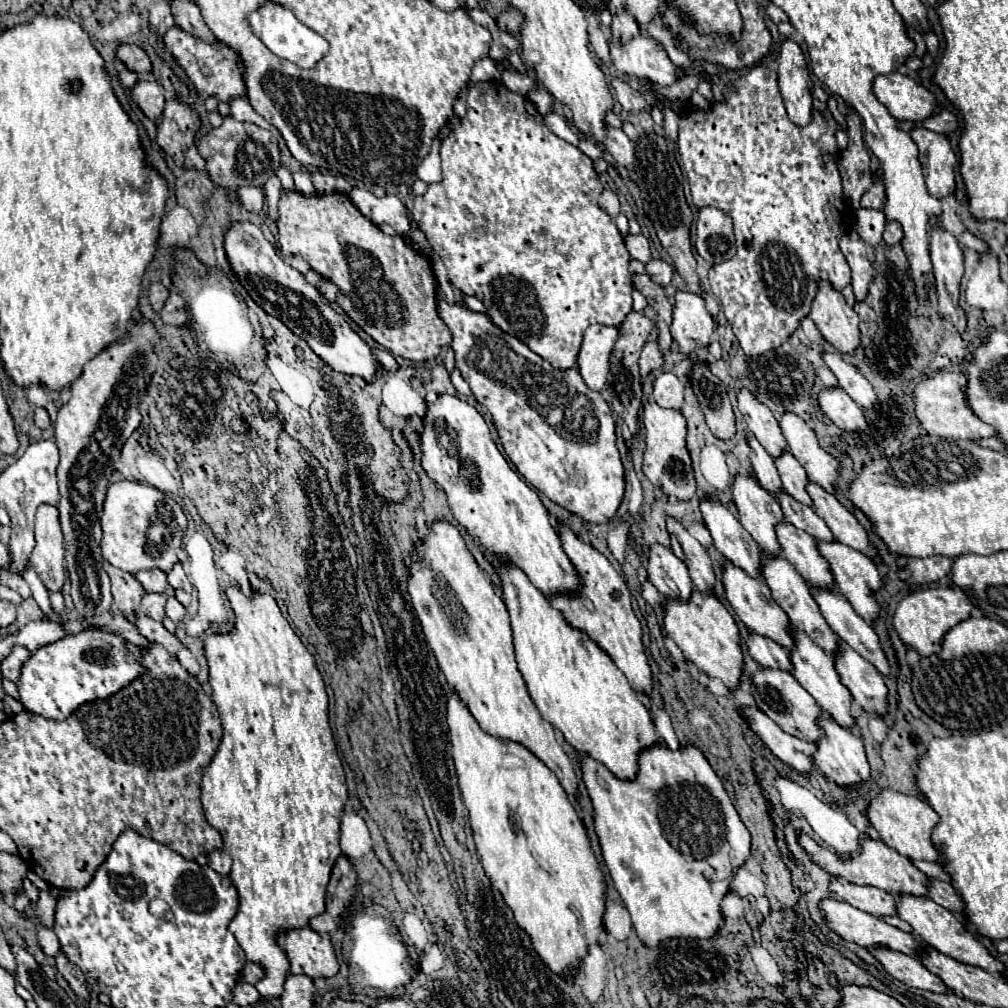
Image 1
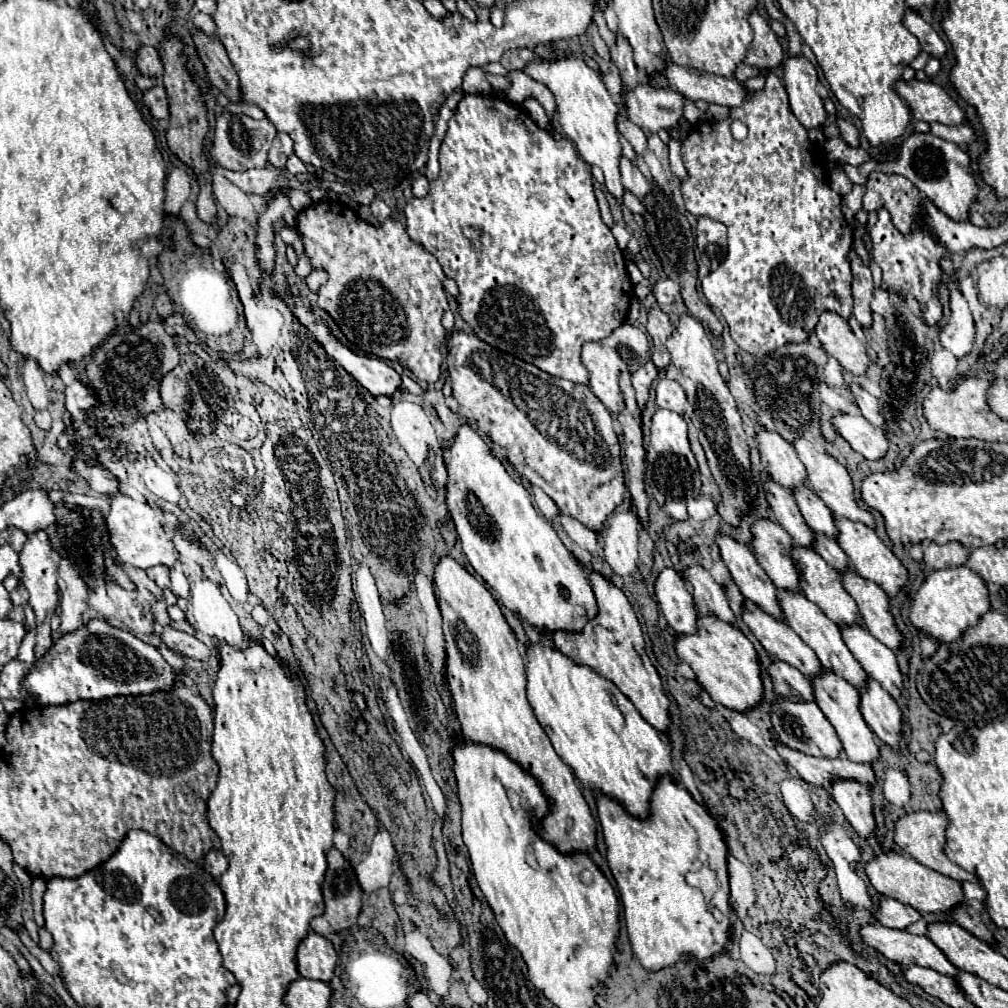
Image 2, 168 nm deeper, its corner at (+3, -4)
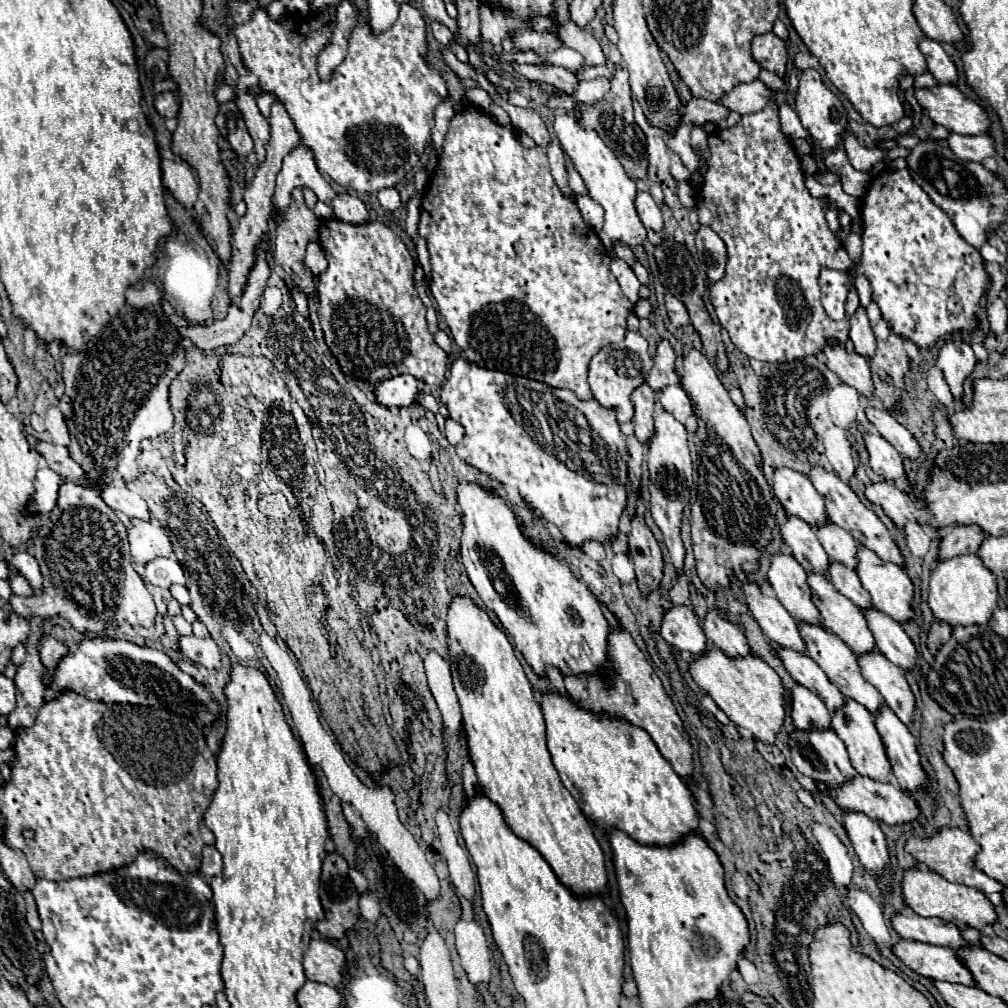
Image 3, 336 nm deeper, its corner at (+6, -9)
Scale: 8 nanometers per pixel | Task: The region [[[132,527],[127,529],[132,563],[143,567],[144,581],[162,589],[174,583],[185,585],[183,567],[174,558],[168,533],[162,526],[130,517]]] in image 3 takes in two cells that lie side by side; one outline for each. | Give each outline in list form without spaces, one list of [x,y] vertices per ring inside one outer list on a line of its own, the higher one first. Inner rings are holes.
[[[130,517],[132,527],[127,529],[132,563],[144,567],[154,558],[174,558],[168,533],[162,526]]]
[[[158,557],[145,564],[144,581],[162,589],[169,589],[174,583],[185,585],[186,578],[183,567],[176,558]]]

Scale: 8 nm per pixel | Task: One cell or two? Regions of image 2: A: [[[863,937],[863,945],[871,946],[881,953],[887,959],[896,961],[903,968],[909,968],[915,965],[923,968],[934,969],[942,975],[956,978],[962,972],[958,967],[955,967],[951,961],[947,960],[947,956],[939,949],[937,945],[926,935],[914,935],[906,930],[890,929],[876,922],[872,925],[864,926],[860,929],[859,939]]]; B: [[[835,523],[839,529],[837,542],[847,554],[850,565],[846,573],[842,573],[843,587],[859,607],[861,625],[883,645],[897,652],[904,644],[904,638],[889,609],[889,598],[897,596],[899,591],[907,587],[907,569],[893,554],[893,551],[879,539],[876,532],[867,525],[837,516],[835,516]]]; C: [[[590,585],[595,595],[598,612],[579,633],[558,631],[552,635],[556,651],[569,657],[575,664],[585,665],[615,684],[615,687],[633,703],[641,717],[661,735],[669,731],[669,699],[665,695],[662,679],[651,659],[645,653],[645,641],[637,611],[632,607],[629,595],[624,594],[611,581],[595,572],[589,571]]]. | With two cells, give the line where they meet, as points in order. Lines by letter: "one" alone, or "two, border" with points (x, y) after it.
A: one
B: two, border (850, 568), (864, 578), (874, 582), (889, 597)
C: one

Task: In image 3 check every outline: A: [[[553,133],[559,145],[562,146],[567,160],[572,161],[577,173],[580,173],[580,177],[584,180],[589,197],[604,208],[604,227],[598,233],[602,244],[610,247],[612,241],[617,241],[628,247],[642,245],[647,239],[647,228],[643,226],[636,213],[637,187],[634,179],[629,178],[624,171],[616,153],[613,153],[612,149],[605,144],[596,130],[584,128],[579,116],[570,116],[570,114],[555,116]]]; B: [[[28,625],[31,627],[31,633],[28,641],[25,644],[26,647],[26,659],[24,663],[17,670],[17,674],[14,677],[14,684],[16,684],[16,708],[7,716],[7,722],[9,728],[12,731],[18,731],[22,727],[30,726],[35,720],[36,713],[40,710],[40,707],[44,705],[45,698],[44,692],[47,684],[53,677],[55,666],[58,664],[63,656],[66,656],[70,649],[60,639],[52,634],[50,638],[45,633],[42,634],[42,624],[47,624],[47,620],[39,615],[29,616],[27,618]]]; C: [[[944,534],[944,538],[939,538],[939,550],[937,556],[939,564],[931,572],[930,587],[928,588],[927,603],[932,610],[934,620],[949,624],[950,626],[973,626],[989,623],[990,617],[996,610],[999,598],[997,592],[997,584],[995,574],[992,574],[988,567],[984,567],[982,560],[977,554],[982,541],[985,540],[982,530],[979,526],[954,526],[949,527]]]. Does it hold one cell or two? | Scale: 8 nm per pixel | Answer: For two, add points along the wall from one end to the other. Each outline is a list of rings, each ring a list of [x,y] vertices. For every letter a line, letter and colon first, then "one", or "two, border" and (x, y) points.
A: one
B: two, border (44, 635), (40, 643), (39, 656), (44, 668), (42, 679), (46, 685)
C: two, border (976, 553), (956, 555), (939, 561)

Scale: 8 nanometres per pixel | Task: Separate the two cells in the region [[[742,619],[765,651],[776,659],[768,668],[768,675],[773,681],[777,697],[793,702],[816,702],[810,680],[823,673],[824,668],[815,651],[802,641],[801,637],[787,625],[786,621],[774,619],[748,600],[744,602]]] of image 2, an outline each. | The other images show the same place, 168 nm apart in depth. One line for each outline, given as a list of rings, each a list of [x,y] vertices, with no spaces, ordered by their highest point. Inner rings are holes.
[[[748,600],[744,602],[742,619],[771,657],[783,661],[783,663],[787,663],[791,667],[795,667],[809,680],[818,677],[818,675],[824,672],[823,665],[821,665],[821,661],[819,661],[815,651],[802,641],[801,637],[787,625],[786,621],[774,619],[774,617],[763,612],[762,609],[759,609],[757,605]]]
[[[775,660],[768,668],[777,697],[793,702],[816,702],[812,683],[803,673]]]

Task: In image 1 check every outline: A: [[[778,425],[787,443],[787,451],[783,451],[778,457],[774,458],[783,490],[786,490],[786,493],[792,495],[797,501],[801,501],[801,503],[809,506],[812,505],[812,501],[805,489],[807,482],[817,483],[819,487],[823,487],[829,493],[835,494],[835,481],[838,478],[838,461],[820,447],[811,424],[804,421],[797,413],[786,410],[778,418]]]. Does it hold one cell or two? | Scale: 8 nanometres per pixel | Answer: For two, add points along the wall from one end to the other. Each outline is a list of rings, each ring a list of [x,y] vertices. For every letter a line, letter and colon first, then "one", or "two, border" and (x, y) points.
A: two, border (787, 450), (805, 471), (809, 481)

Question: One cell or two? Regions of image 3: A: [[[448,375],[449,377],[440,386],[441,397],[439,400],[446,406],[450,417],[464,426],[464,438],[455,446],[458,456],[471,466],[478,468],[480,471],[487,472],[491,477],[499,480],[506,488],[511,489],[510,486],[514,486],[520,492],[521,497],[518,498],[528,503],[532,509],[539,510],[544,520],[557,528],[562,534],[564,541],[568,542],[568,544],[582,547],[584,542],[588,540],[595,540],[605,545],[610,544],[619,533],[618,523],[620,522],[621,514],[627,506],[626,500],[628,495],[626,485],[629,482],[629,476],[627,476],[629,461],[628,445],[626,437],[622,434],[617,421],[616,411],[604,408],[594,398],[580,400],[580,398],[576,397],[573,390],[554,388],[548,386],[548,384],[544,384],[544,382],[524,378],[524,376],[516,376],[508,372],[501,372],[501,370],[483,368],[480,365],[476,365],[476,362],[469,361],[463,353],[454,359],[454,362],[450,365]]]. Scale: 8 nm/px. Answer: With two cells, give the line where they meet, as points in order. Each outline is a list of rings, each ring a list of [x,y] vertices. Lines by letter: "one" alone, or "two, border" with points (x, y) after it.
A: one

